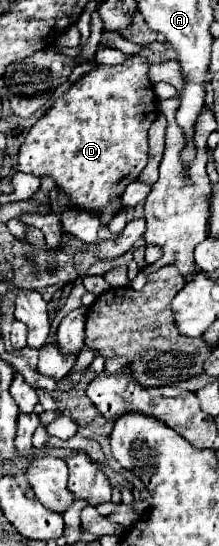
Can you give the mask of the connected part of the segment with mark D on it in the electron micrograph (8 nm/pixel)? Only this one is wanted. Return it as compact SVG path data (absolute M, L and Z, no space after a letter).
M130 55L122 65L96 65L78 79L54 107L32 127L18 153L18 169L32 175L50 175L58 189L70 193L72 209L88 209L100 213L110 201L118 199L124 189L138 179L148 161L148 127L158 115L158 97L148 81L148 63L140 55Z

